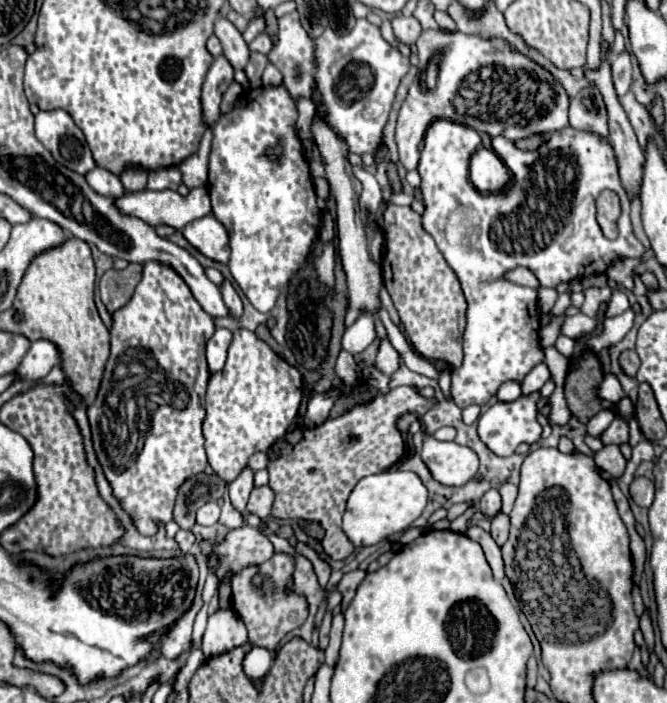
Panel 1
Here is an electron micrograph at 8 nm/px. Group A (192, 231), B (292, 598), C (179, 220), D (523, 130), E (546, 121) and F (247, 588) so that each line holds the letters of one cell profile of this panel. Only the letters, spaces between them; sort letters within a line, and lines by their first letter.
A
B F
C
D E

